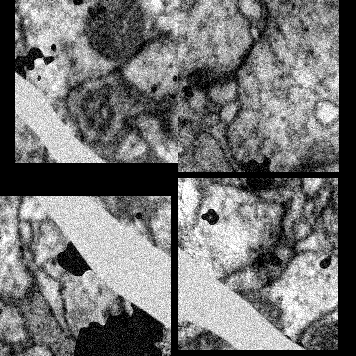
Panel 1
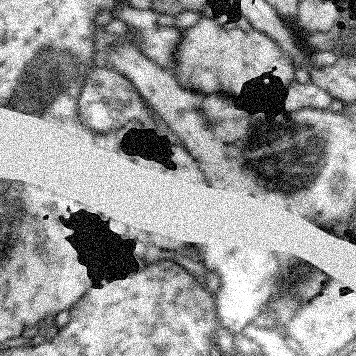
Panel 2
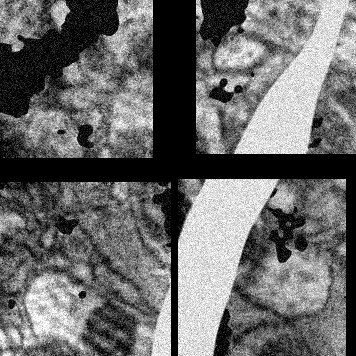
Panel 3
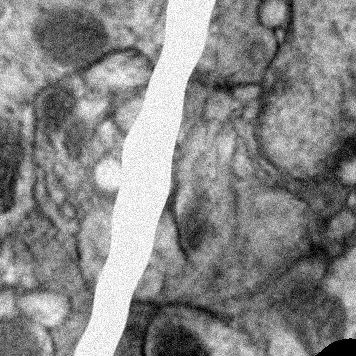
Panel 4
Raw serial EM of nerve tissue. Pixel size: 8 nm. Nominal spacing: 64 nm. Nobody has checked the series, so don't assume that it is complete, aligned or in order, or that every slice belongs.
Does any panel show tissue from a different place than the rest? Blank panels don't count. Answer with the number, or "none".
none

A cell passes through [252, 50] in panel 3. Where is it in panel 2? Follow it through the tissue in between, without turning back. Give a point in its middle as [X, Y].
[109, 97]

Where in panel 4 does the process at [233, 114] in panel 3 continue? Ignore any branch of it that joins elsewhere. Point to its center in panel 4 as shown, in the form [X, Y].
[104, 141]

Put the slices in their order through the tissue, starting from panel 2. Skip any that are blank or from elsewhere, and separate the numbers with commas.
2, 1, 4, 3

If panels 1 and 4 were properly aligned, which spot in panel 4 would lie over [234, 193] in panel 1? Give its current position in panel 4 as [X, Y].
[265, 190]

